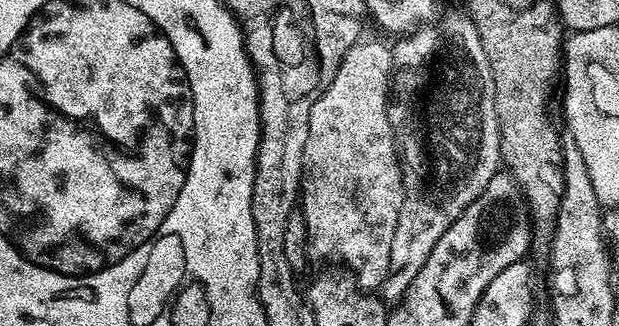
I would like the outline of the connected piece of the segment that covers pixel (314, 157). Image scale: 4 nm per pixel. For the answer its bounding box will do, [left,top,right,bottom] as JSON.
[301,39,403,291]

